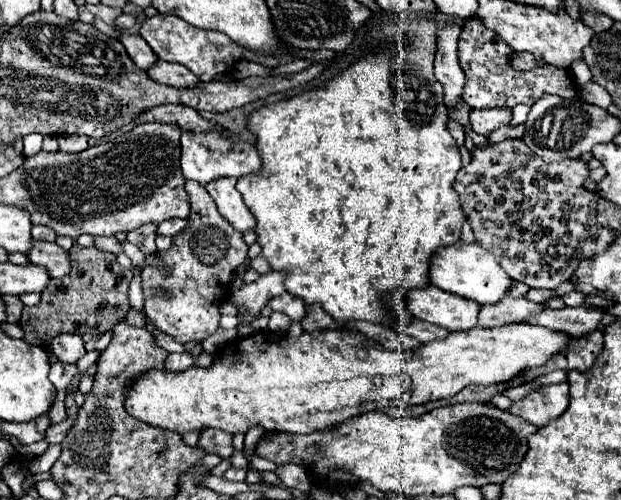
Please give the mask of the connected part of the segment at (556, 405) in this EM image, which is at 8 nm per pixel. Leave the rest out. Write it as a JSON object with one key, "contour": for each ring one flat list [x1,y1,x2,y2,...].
{"contour":[[569,383,545,385,531,391,525,399,515,401,509,413,527,419,537,427,545,427,549,421,555,421,569,407]]}

